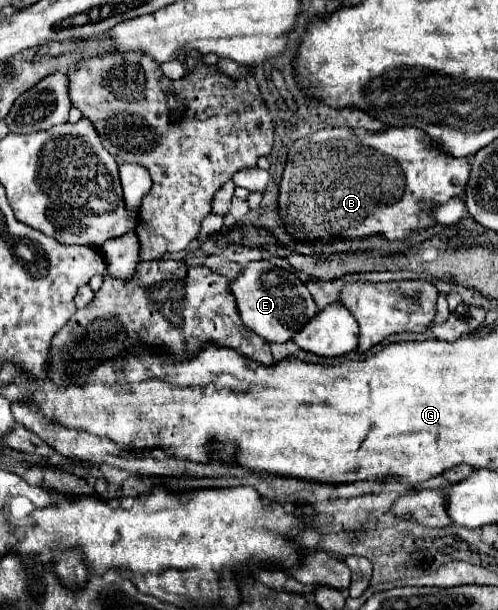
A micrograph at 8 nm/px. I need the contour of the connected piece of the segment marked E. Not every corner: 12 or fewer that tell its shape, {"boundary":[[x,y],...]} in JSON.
{"boundary":[[247,263],[231,291],[247,329],[289,341],[317,313],[305,283]]}

